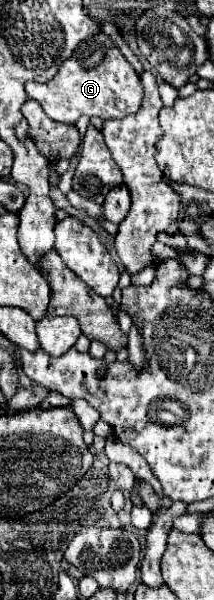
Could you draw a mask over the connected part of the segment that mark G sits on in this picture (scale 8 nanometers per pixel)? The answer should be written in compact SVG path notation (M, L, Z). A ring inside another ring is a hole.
M101 32L95 38L81 42L73 56L63 62L55 78L45 84L29 82L25 86L25 92L29 98L41 104L51 120L75 124L81 116L99 116L103 120L109 120L135 114L135 110L141 106L143 86L139 74L123 58L119 48L115 48L113 42Z

